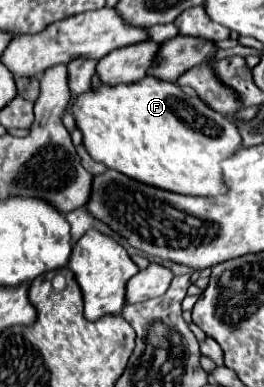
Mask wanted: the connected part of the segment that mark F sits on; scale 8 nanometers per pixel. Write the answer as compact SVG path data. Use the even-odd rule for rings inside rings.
M149 76L135 84L101 84L99 88L81 94L71 108L71 114L75 116L75 122L83 132L83 144L95 162L101 162L107 168L117 170L147 186L183 196L219 196L227 192L221 162L231 158L231 154L235 154L241 146L239 130L219 112L207 108L197 96L183 94L177 84L161 82Z

